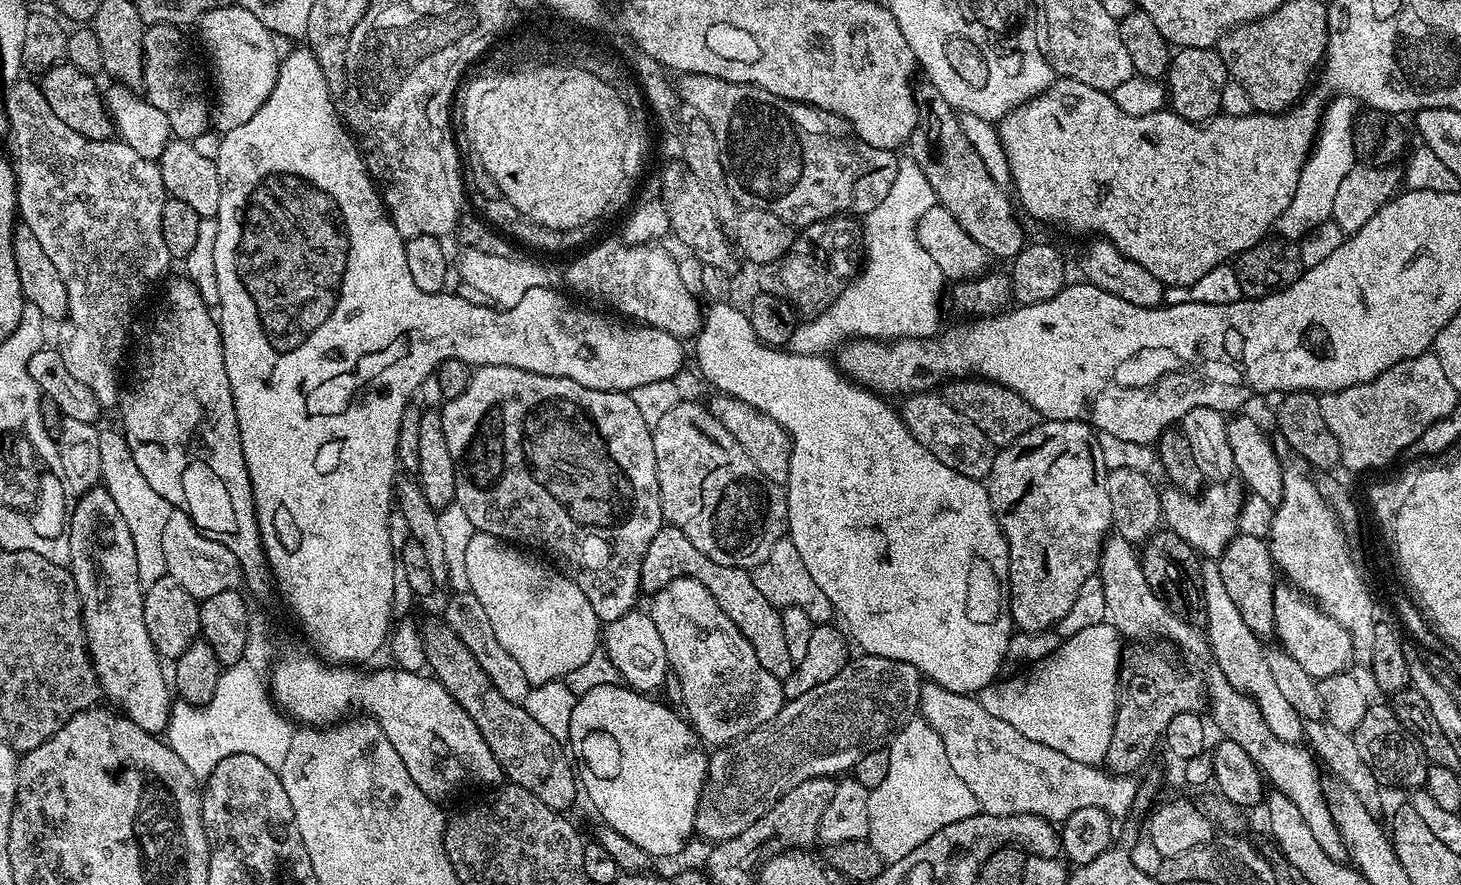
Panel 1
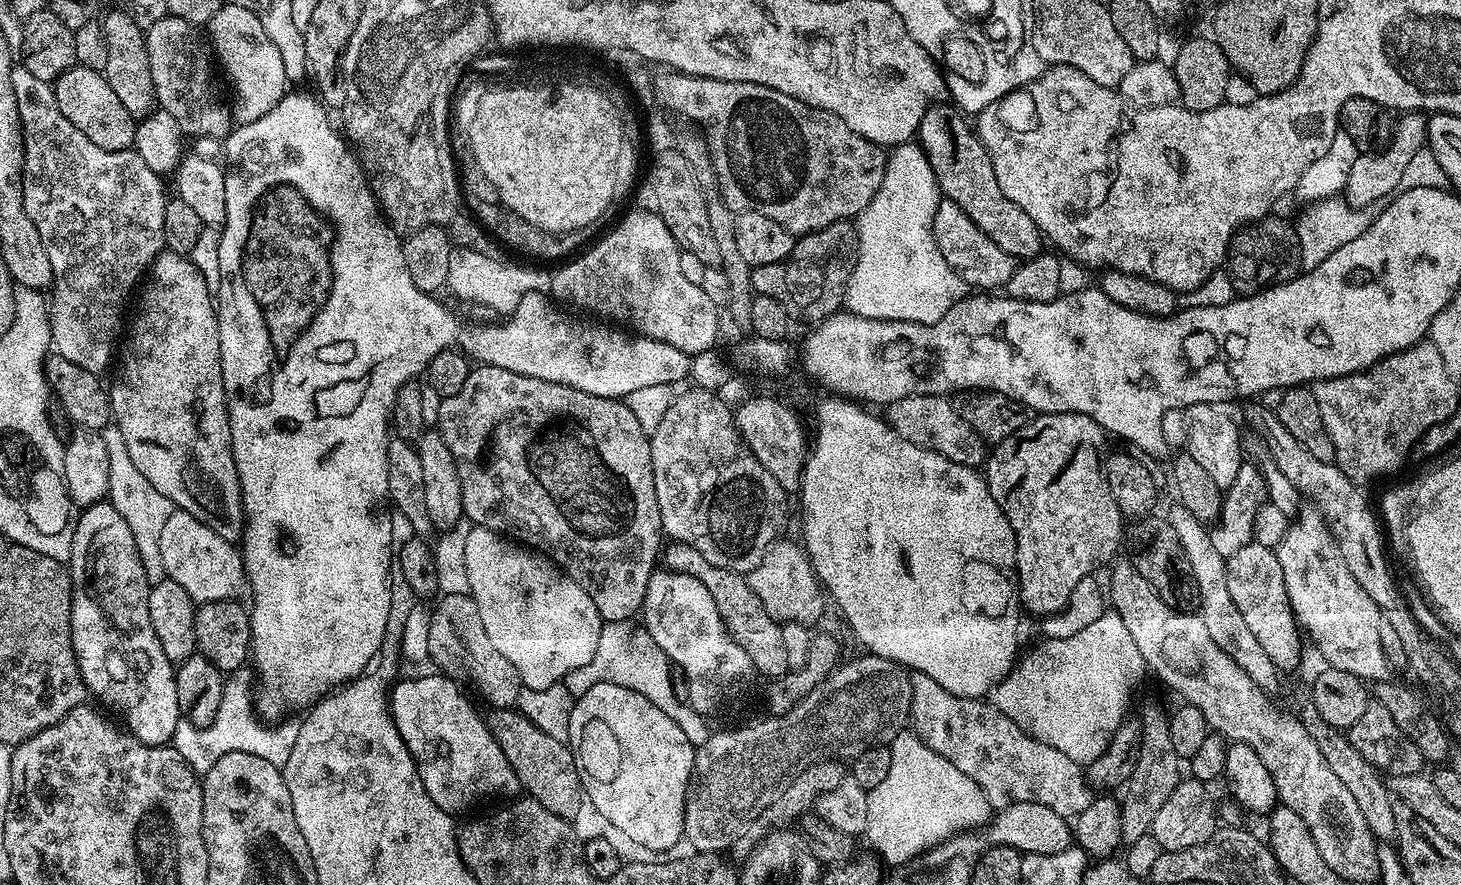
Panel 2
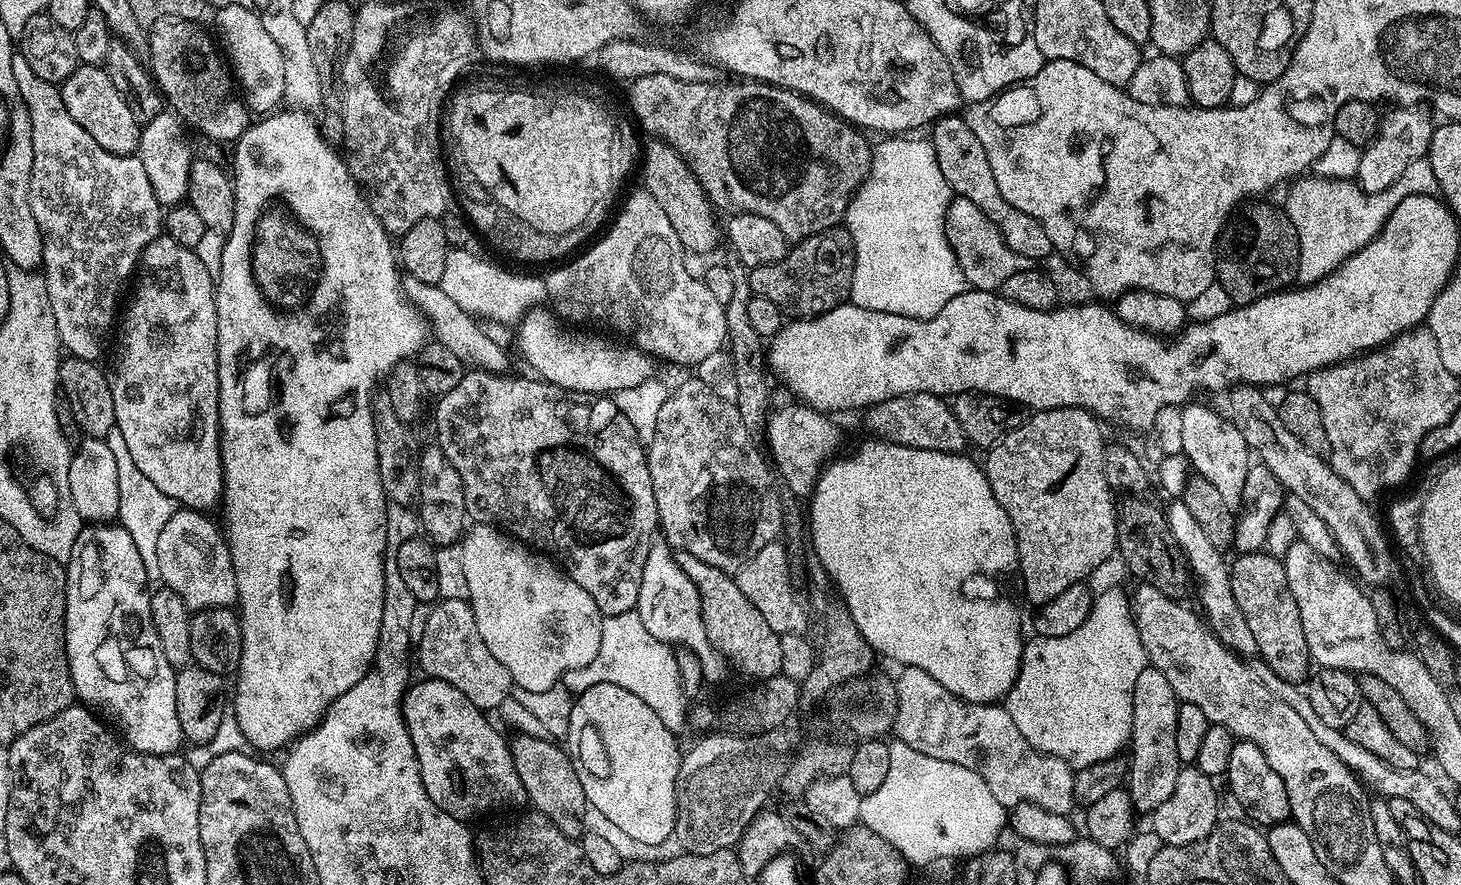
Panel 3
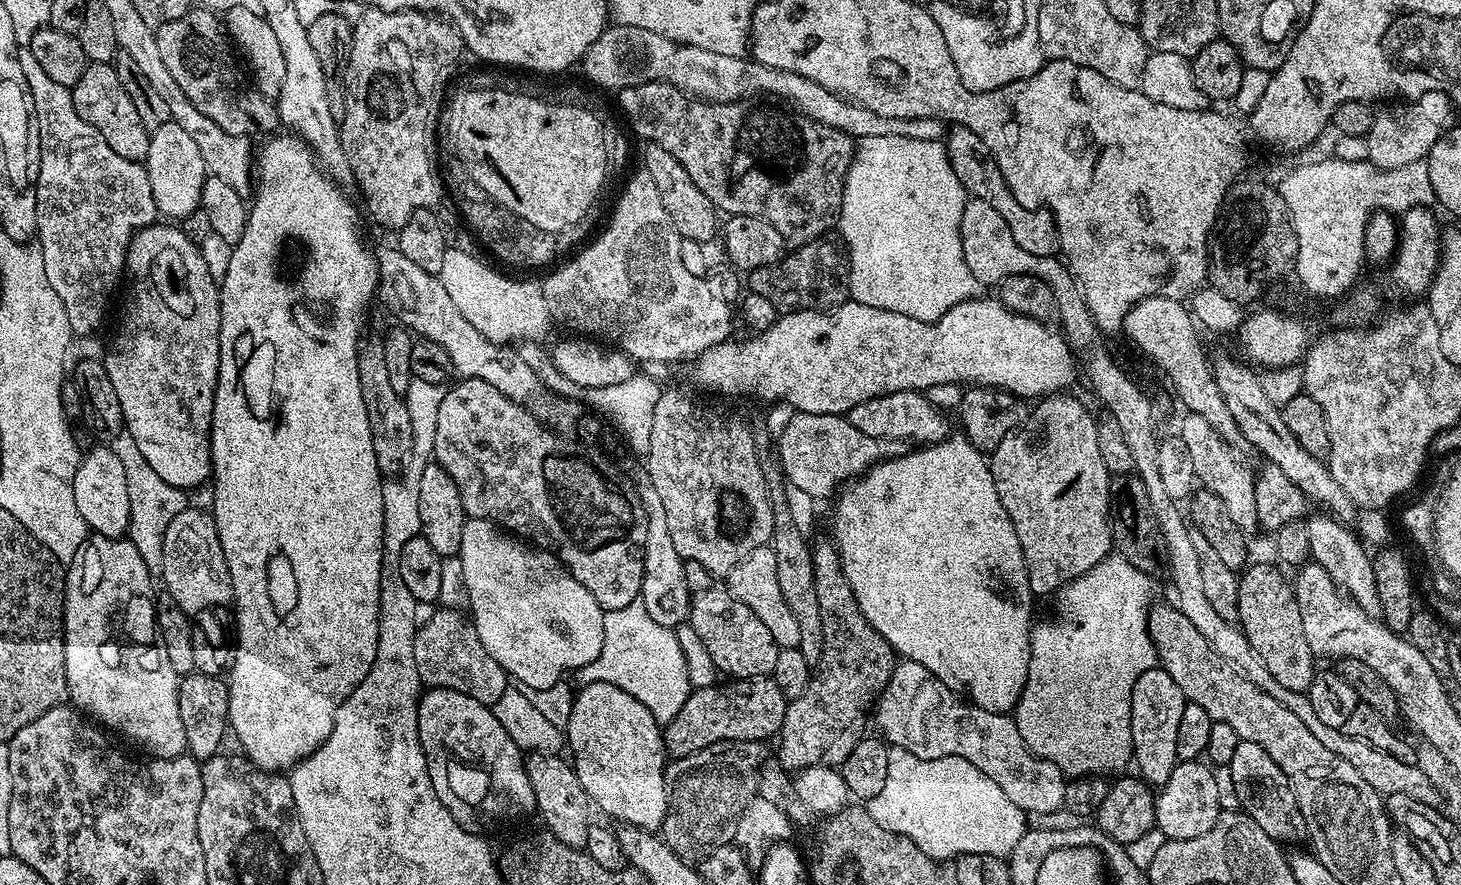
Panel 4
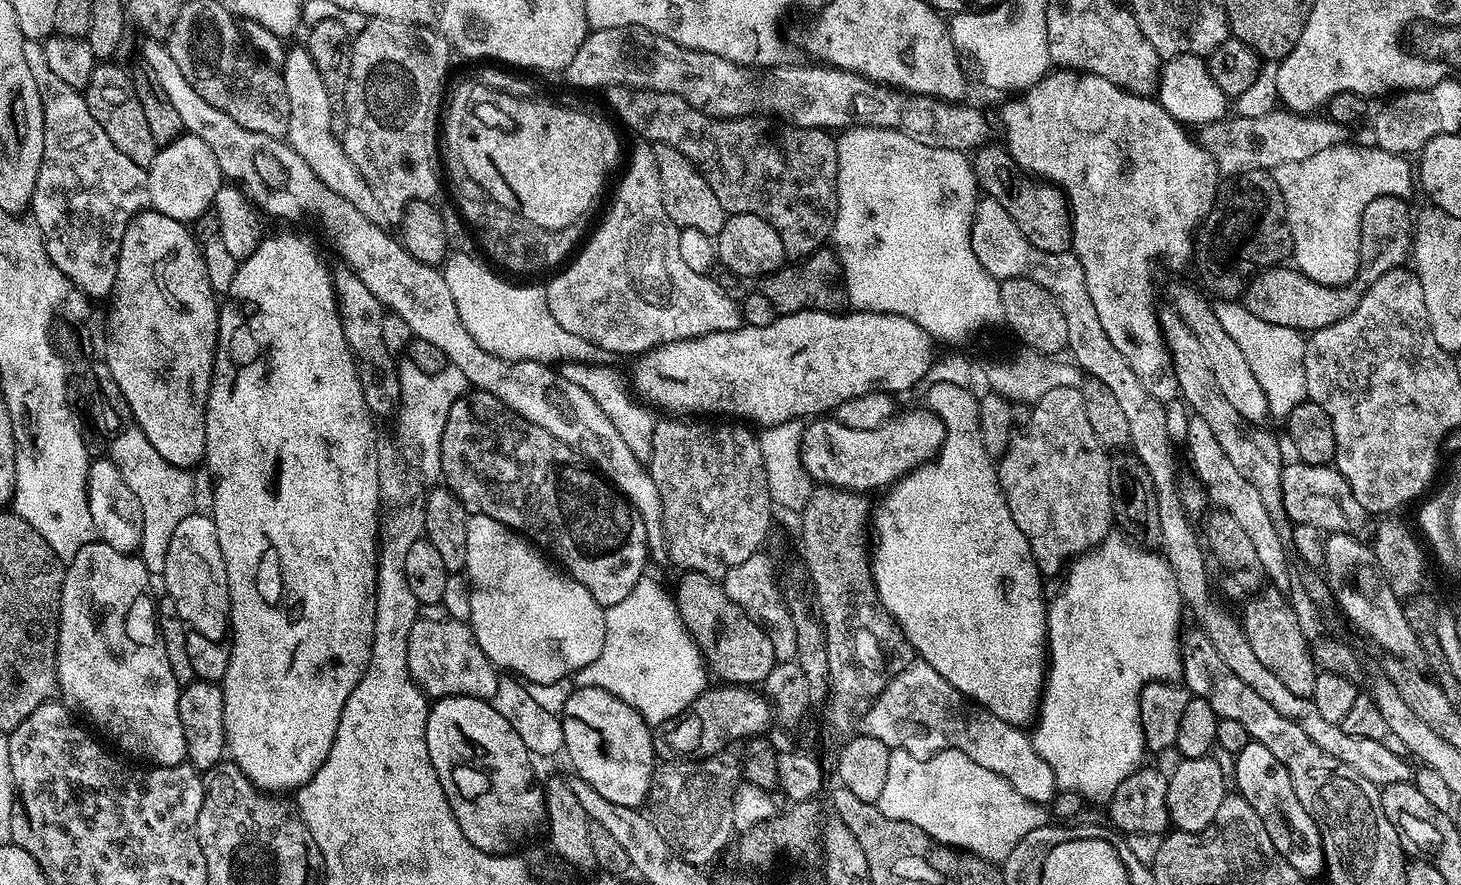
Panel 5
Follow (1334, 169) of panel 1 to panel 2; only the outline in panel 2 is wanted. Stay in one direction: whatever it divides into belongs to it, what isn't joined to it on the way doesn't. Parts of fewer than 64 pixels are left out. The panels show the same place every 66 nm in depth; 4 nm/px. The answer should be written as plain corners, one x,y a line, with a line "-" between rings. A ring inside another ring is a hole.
1337,131
1332,136
1326,154
1322,154
1318,162
1313,162
1298,182
1294,193
1295,199
1305,200
1308,204
1314,203
1315,200
1324,200
1306,209
1298,222
1296,221
1300,266
1303,271
1314,269
1339,247
1344,246
1353,238
1358,238
1358,235
1364,233
1372,222
1373,215
1369,209
1351,208
1346,200
1331,198
1331,196
1339,197
1343,193
1346,178
1350,174
1350,166
1354,166
1357,155
1354,142
1350,142
1350,138
1344,131

